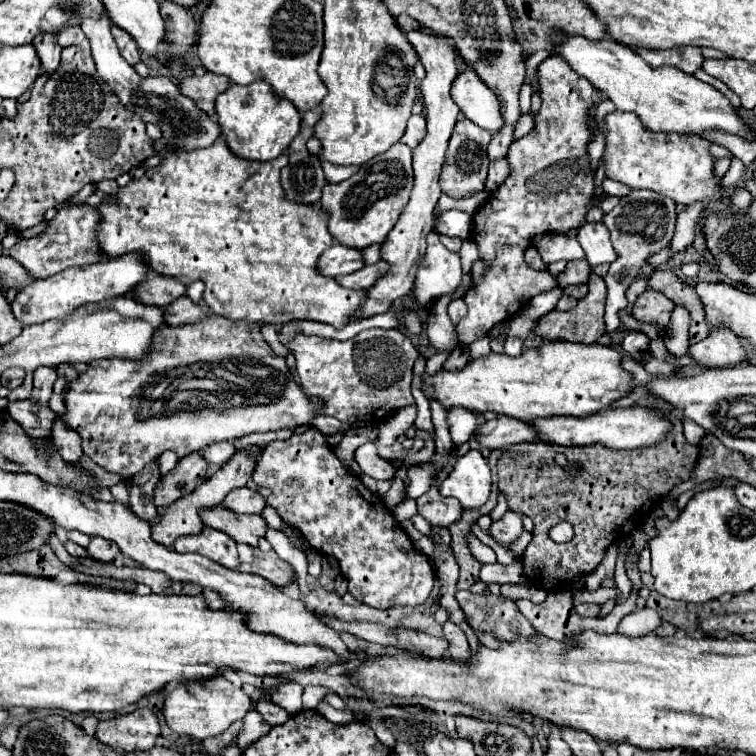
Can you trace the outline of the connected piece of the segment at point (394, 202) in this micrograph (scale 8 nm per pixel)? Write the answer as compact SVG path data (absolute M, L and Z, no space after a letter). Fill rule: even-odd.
M396 142L388 152L374 156L370 162L362 164L360 170L344 182L326 184L322 190L322 208L330 212L328 230L344 246L366 248L370 244L382 244L388 232L396 226L406 202L410 200L410 190L414 186L412 172L412 150Z

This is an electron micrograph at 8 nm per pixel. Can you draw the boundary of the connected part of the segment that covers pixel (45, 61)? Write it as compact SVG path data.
M38 34L38 38L34 38L32 46L36 48L36 54L42 62L42 70L46 74L52 74L54 70L58 70L62 48L54 42L54 34Z

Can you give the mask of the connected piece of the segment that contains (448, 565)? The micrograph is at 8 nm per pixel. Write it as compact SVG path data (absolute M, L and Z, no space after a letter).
M434 528L434 532L436 532L434 540L436 540L438 548L432 554L430 562L432 562L436 576L438 576L438 582L441 584L442 596L439 606L449 613L450 621L465 632L471 652L476 653L480 641L455 599L458 564L454 562L454 556L452 556L452 550L450 550L450 532L448 532L448 528Z

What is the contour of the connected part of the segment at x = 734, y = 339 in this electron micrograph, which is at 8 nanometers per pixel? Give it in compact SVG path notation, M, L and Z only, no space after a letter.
M724 324L714 326L710 334L690 346L690 356L704 366L722 368L730 364L740 364L746 360L746 352L738 336Z

